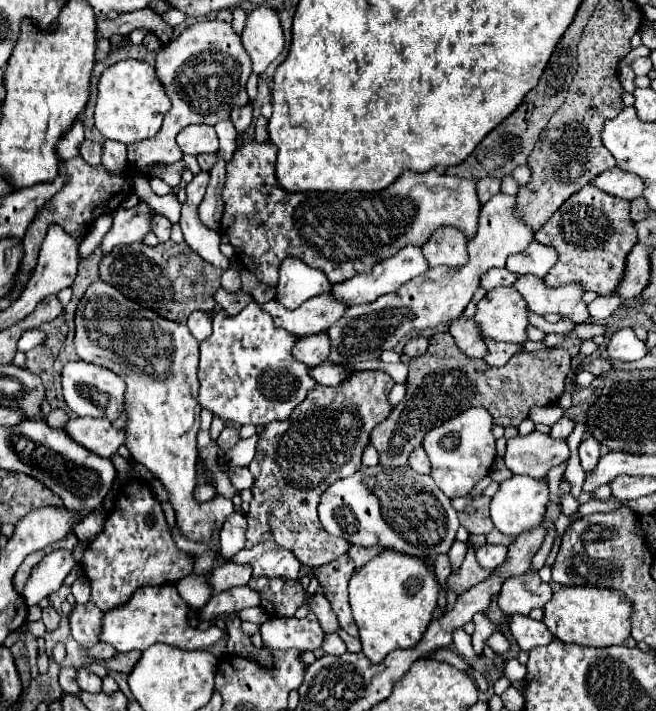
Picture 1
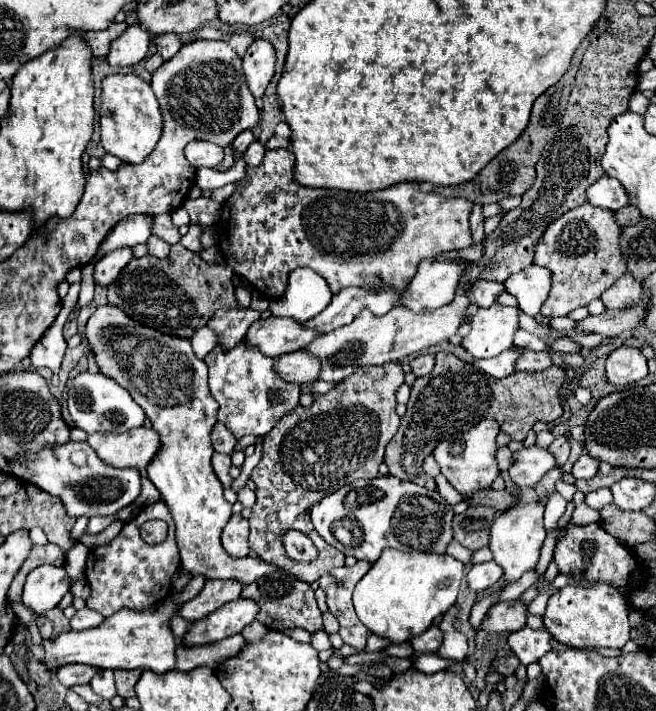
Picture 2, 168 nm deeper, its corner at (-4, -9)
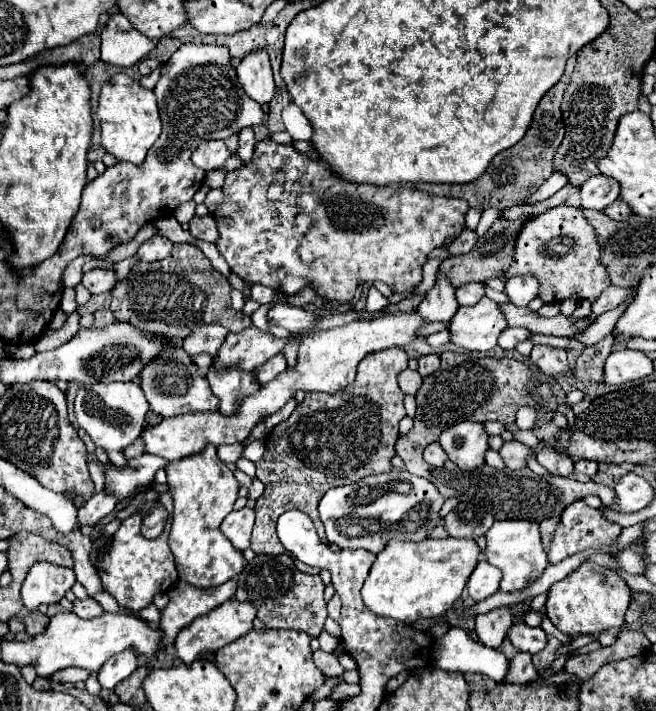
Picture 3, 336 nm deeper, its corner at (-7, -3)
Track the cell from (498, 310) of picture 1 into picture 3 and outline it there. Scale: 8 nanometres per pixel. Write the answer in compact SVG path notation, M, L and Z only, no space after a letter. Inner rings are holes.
M481 298L475 306L459 306L449 324L451 342L469 352L487 352L495 348L507 320L497 308L497 302Z

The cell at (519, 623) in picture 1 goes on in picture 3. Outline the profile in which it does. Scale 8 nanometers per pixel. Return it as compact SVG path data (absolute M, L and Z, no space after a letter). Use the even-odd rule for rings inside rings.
M515 622L509 630L509 640L519 652L537 654L547 644L547 634L541 628L531 628L525 622Z

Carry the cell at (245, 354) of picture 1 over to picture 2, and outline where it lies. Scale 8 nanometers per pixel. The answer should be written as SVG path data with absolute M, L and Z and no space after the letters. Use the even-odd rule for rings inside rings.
M246 340L232 350L220 350L220 346L216 346L204 360L210 370L210 392L220 404L218 420L236 438L246 434L266 436L284 414L290 414L296 406L300 406L300 386L294 382L284 382L274 370L276 358L264 356Z

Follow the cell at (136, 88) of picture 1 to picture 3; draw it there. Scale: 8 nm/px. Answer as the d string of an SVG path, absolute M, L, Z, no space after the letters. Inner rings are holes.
M115 74L101 88L97 116L101 120L101 146L105 152L113 154L117 160L141 164L147 150L155 144L161 134L161 120L157 112L155 94L139 86L137 80L131 80L127 74Z

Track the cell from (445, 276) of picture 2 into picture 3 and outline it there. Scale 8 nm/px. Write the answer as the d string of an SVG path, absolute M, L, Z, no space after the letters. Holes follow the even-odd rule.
M439 276L437 284L427 292L427 296L417 306L415 312L425 322L443 322L443 324L447 324L455 316L457 308L459 308L459 304L455 300L455 288L443 276Z

